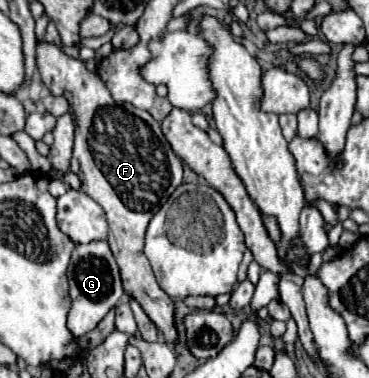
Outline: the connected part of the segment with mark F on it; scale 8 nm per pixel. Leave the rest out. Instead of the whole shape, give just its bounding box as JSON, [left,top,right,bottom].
[37,41,183,345]

